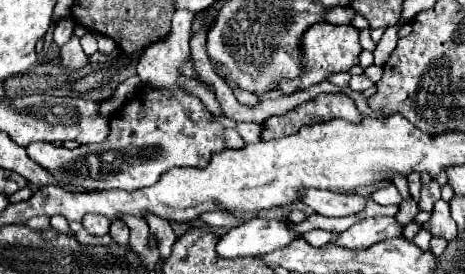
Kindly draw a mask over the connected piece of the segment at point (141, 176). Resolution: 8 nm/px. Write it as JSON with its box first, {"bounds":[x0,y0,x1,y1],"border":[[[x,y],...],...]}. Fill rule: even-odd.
{"bounds":[27,87,225,191],"border":[[[141,87],[135,93],[137,99],[123,105],[109,123],[109,135],[101,143],[81,145],[77,149],[67,149],[63,145],[53,143],[31,143],[27,147],[27,155],[47,169],[61,185],[75,185],[89,191],[103,191],[103,189],[125,189],[135,191],[141,187],[155,185],[171,167],[197,167],[207,165],[211,153],[225,149],[223,143],[223,127],[213,121],[213,115],[203,107],[203,103],[195,97],[185,93],[183,89],[145,89]]]}

